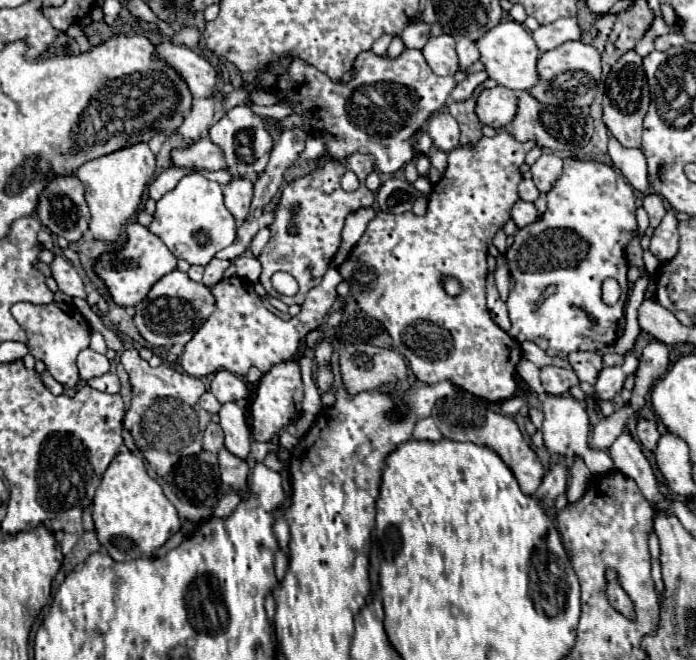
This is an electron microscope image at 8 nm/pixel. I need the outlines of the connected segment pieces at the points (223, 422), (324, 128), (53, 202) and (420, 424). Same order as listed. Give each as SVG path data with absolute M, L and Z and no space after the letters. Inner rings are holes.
M223 403L219 411L219 425L225 433L225 447L233 455L245 459L251 445L251 433L243 409L237 403Z
M405 49L395 59L365 51L353 67L357 75L347 85L341 85L329 81L327 75L301 59L295 59L275 87L279 103L293 109L293 115L279 123L283 129L305 127L307 131L319 131L327 139L333 159L345 159L351 153L369 153L379 171L395 173L413 157L413 147L401 147L401 143L409 141L429 115L445 105L457 83L449 75L435 75L419 49Z
M55 177L39 199L37 217L53 235L65 237L69 243L79 241L89 227L89 211L79 179Z
M427 417L427 419L421 419L421 421L417 421L417 425L415 425L415 429L413 429L413 439L439 441L439 439L443 439L443 435L441 435L441 431L437 429L435 421L433 421L431 417Z

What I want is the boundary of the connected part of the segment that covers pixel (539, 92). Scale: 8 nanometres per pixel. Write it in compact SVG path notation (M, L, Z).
M567 41L539 57L539 83L531 89L531 95L541 103L551 105L551 81L559 73L587 73L595 83L601 77L601 55L593 45L581 41Z

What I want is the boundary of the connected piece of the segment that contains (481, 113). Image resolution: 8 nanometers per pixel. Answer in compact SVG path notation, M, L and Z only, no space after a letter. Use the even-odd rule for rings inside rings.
M501 85L493 89L483 89L477 97L475 113L483 125L491 125L499 131L513 121L517 113L517 97L511 89Z

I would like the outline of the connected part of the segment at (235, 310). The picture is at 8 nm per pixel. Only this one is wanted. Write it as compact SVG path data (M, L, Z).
M329 267L323 281L307 293L307 297L311 297L311 311L301 309L297 317L281 321L263 305L263 299L255 293L253 283L239 277L221 279L215 287L211 287L217 309L185 345L185 351L181 355L181 367L191 377L205 377L221 369L245 377L249 367L257 367L259 371L267 373L273 365L291 359L299 349L299 341L323 323L323 317L337 301L335 287L341 281L343 277L337 267Z

